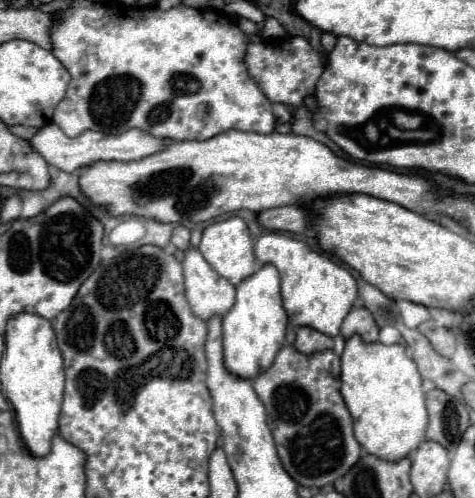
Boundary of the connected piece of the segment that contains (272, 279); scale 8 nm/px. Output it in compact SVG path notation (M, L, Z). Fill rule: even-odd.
M262 265L254 275L242 277L242 281L234 285L235 301L232 309L222 317L224 363L230 373L242 379L254 379L272 365L286 339L288 315L282 305L278 269L274 265Z

